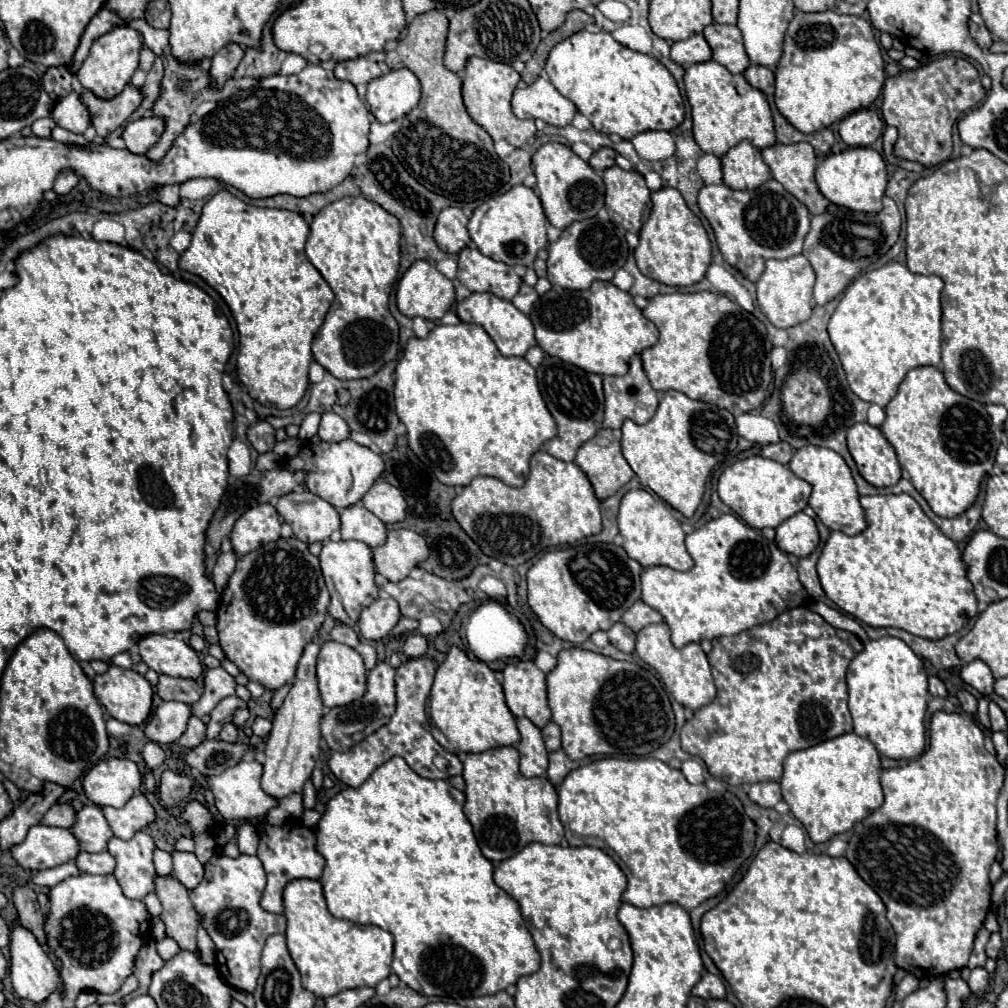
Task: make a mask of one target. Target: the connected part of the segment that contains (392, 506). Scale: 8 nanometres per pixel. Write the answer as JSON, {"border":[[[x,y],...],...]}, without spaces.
{"border":[[[383,480],[375,482],[371,490],[363,496],[363,506],[369,512],[373,512],[379,520],[383,520],[385,524],[405,520],[407,502],[403,494],[389,482],[383,482]]]}

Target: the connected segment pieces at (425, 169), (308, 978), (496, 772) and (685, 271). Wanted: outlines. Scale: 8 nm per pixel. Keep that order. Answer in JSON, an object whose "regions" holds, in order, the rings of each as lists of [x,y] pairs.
{"regions":[[[[431,10],[415,16],[407,26],[407,36],[387,50],[387,66],[409,68],[421,80],[421,102],[403,118],[401,130],[393,138],[393,154],[405,170],[427,190],[451,200],[487,200],[497,196],[511,180],[509,164],[493,148],[491,136],[471,120],[461,98],[463,80],[443,64],[449,20],[443,12]]],[[[293,880],[283,892],[287,946],[303,980],[303,988],[329,998],[349,988],[375,988],[391,972],[393,936],[377,926],[357,926],[329,914],[319,880]]],[[[501,746],[481,754],[469,754],[463,762],[463,778],[467,784],[463,810],[487,860],[507,860],[531,842],[561,844],[565,832],[557,816],[557,790],[545,776],[525,778],[519,772],[517,748]]],[[[661,188],[651,194],[653,210],[639,232],[635,260],[639,270],[667,286],[693,286],[705,278],[711,264],[711,242],[701,220],[687,208],[683,196],[675,188]]]]}

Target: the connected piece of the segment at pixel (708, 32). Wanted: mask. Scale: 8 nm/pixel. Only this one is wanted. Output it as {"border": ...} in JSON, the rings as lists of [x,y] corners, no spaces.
{"border":[[[709,24],[703,32],[713,50],[713,60],[729,68],[733,74],[741,74],[749,66],[749,56],[743,46],[743,34],[737,26]]]}

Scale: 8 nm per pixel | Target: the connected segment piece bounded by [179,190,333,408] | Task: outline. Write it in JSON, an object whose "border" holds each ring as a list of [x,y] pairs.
{"border":[[[221,190],[203,206],[191,246],[179,258],[181,270],[201,276],[227,302],[239,330],[237,376],[249,396],[263,406],[293,408],[303,398],[309,384],[309,364],[313,362],[311,342],[333,302],[333,290],[305,256],[307,236],[309,226],[301,214],[275,208],[257,208],[245,204],[231,192]]]}

